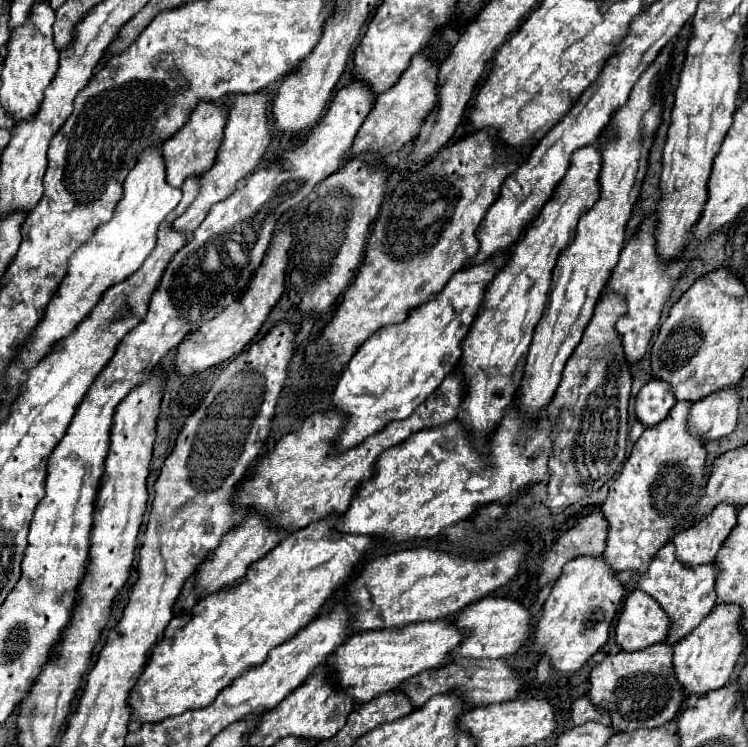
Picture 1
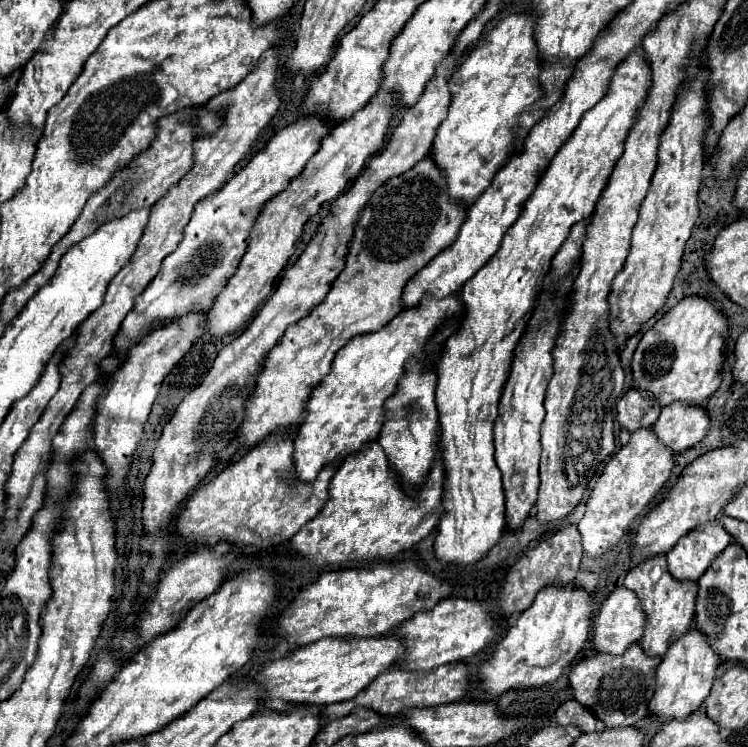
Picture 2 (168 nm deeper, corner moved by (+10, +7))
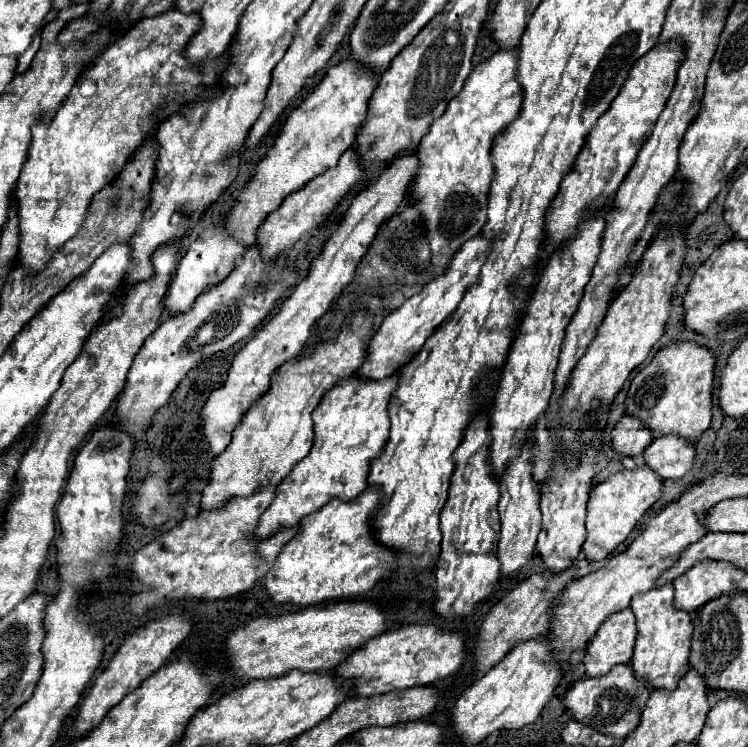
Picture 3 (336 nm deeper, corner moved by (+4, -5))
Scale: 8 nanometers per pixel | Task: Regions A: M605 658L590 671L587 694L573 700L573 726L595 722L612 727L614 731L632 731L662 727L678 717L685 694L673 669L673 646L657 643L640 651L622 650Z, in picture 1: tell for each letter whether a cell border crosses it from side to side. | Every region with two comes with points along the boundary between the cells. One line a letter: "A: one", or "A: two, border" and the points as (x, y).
A: two, border (585, 695), (609, 716), (612, 726)

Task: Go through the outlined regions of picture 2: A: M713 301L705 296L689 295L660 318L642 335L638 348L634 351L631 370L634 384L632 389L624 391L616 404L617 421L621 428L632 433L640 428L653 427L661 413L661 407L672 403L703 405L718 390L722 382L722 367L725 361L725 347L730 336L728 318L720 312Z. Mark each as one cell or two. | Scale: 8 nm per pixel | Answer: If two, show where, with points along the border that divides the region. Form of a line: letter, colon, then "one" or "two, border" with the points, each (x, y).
A: two, border (632, 387), (647, 390), (661, 406)

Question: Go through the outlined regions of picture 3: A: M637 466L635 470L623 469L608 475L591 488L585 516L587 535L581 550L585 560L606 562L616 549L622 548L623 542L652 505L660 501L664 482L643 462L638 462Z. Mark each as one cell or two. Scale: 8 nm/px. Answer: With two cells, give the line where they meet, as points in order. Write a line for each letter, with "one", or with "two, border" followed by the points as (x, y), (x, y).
A: one

